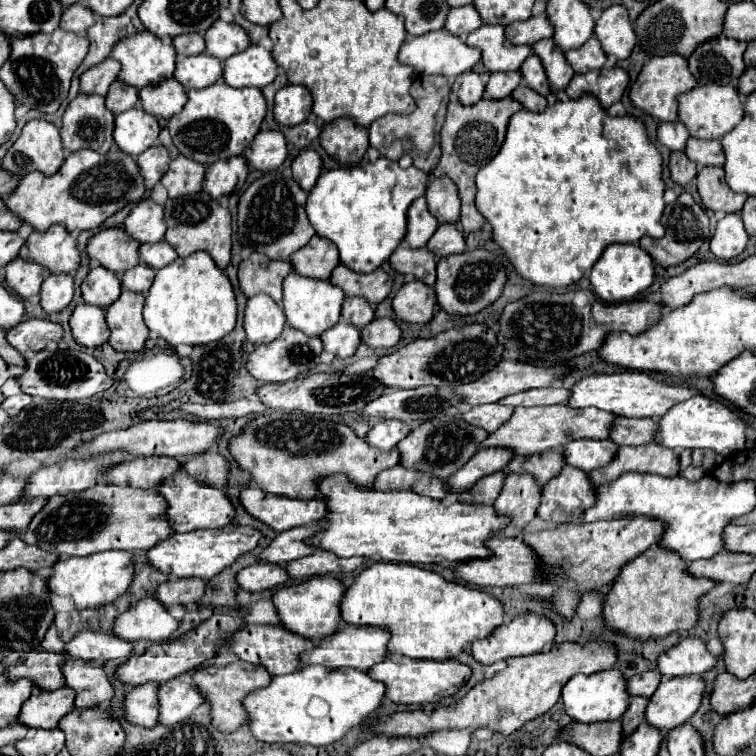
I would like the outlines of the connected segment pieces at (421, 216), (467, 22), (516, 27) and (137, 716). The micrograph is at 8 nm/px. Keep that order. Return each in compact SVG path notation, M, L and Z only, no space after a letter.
M418 198L408 210L408 234L404 240L410 248L424 248L438 226L438 220L428 212L426 198Z
M460 6L460 8L450 8L448 18L446 18L446 30L454 36L466 38L470 32L478 30L482 26L480 14L476 12L476 8L470 6Z
M546 14L532 16L530 20L524 20L520 24L508 24L506 38L512 44L536 44L542 38L552 38L552 24Z
M142 684L126 692L122 704L126 710L126 722L144 728L152 728L158 724L156 688L158 684Z

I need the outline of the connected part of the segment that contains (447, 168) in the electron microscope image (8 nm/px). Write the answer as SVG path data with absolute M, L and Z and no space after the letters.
M452 96L450 104L448 104L448 114L446 114L446 122L444 128L440 132L440 146L442 146L442 158L438 162L438 166L434 168L432 176L450 176L454 180L454 184L460 190L460 200L462 200L462 216L460 216L460 224L464 228L464 232L476 232L482 230L482 226L486 224L484 216L478 212L476 204L474 204L474 196L476 196L476 172L480 170L480 166L484 166L486 162L490 162L504 138L506 138L506 128L508 128L508 120L512 118L512 114L520 112L522 104L512 100L510 96L502 98L502 100L492 100L492 98L482 98L480 102L472 104L472 106L464 106L460 104L460 100L456 100L456 96Z

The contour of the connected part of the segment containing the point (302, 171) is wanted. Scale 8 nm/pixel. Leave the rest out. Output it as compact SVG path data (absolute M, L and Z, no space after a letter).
M312 148L302 150L292 162L292 176L306 192L310 192L314 188L314 184L320 176L320 170L322 170L322 158Z

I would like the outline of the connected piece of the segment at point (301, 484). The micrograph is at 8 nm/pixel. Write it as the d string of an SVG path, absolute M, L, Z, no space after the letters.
M272 412L272 414L262 414L252 418L238 436L232 436L228 442L230 454L236 460L236 464L250 472L250 478L268 494L278 494L278 496L288 496L288 498L320 498L316 480L318 476L328 476L328 474L346 474L348 480L356 482L362 488L370 488L376 474L380 474L386 468L392 468L398 464L398 452L396 450L376 450L370 444L364 442L364 438L358 438L346 424L334 424L328 420L320 420L308 414L300 412Z

